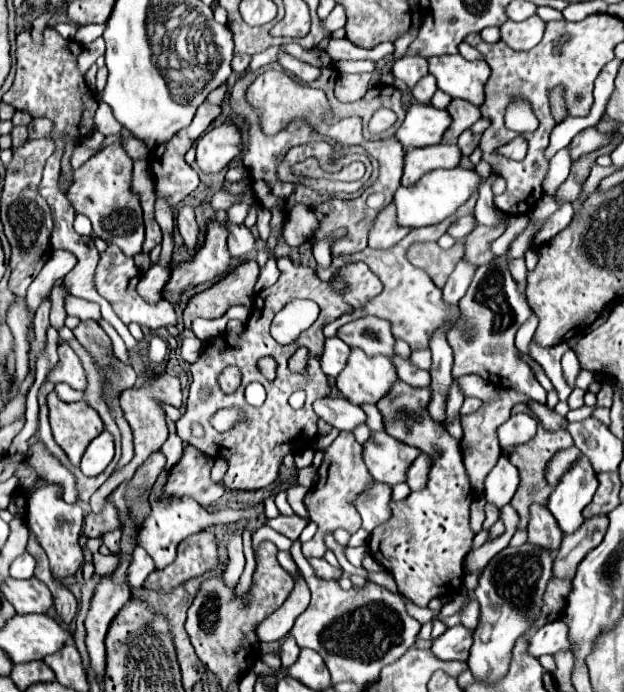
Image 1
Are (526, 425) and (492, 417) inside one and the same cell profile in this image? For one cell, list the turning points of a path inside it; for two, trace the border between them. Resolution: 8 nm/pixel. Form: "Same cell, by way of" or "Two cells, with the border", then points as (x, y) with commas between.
Two cells, with the border (504, 451), (500, 448), (500, 443), (497, 437), (497, 431), (498, 428), (504, 422), (509, 420), (511, 414)

